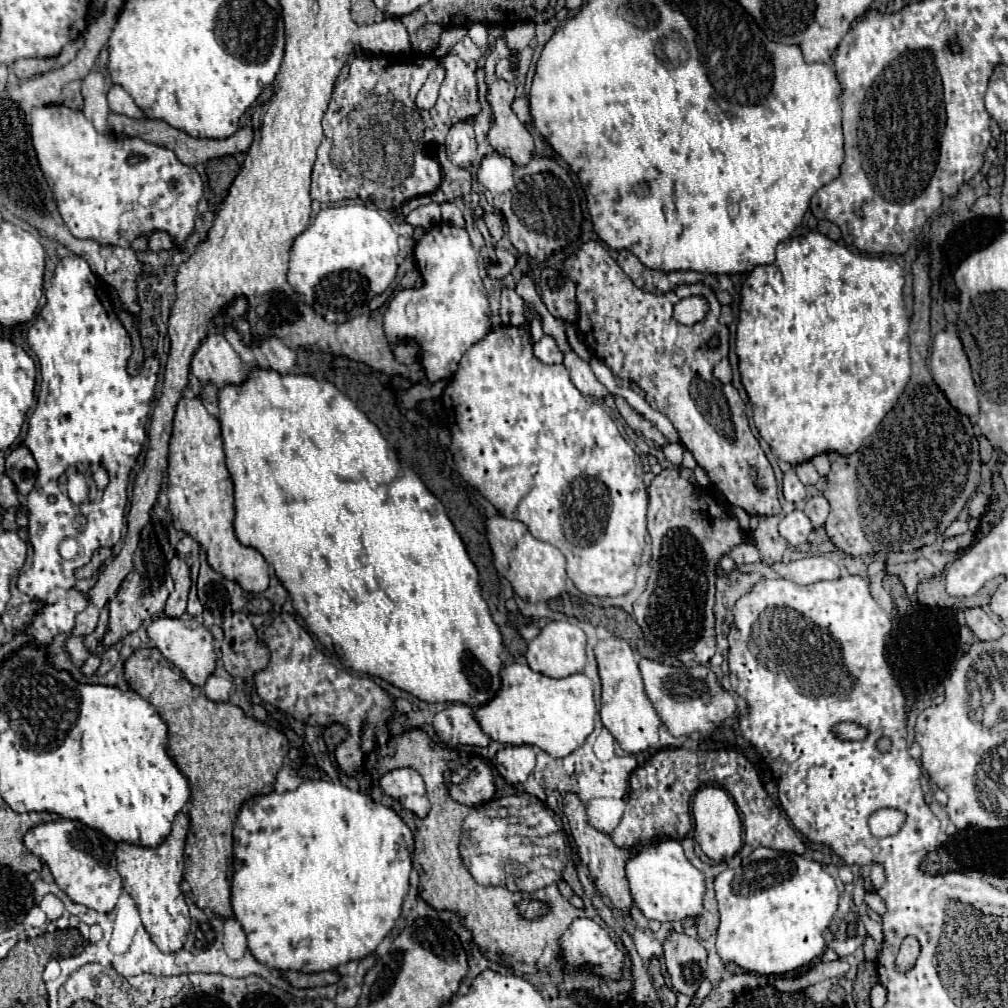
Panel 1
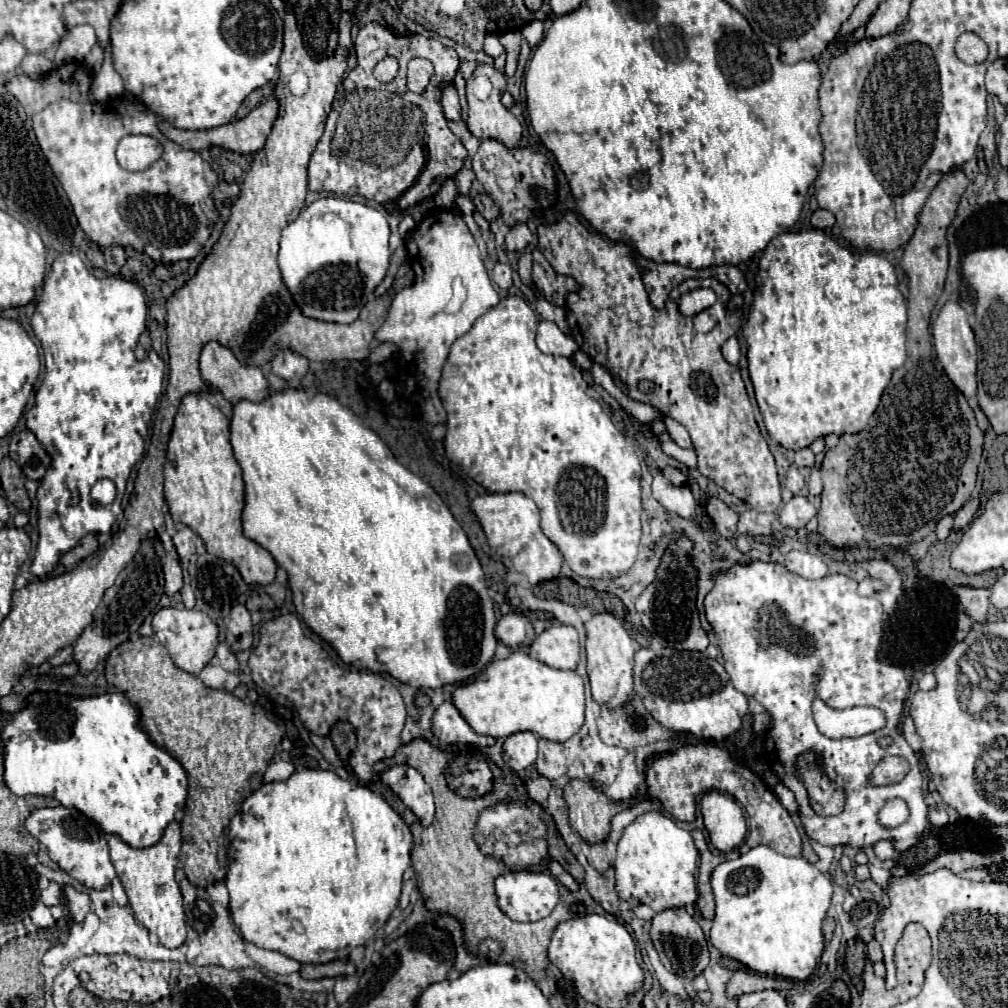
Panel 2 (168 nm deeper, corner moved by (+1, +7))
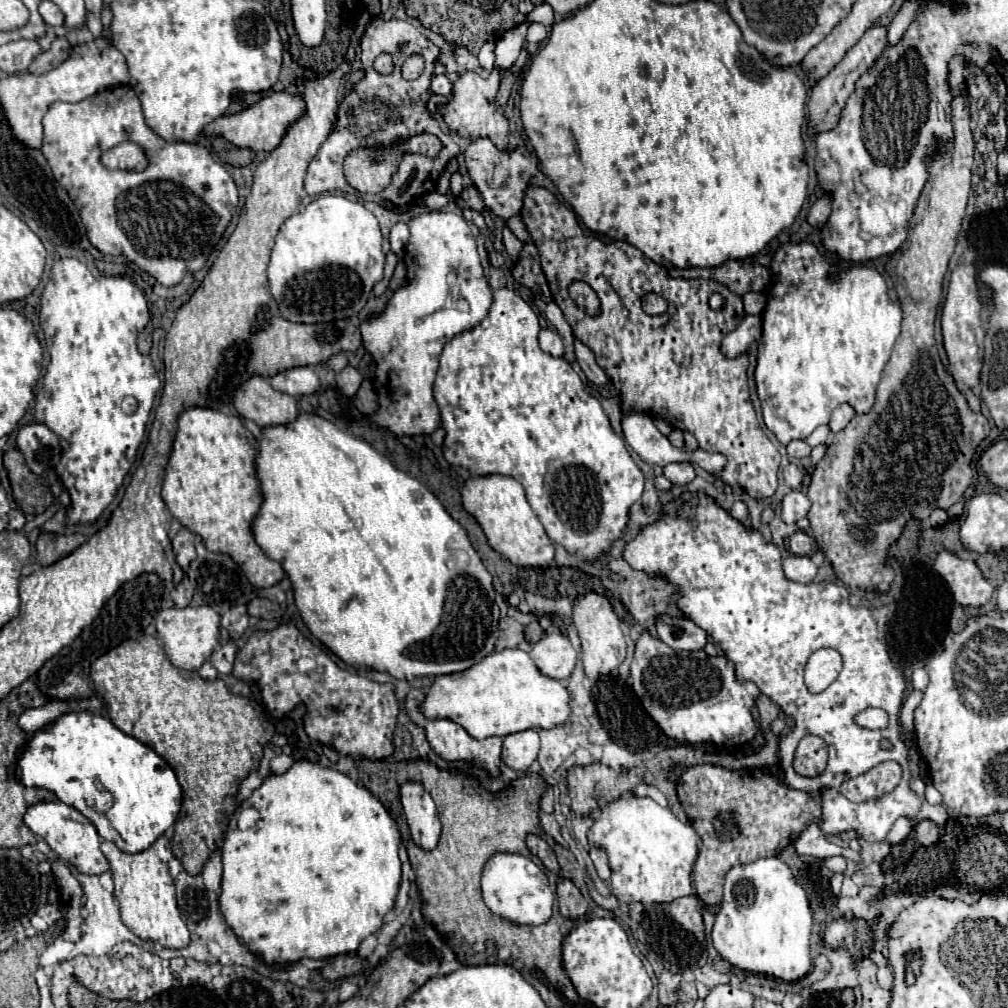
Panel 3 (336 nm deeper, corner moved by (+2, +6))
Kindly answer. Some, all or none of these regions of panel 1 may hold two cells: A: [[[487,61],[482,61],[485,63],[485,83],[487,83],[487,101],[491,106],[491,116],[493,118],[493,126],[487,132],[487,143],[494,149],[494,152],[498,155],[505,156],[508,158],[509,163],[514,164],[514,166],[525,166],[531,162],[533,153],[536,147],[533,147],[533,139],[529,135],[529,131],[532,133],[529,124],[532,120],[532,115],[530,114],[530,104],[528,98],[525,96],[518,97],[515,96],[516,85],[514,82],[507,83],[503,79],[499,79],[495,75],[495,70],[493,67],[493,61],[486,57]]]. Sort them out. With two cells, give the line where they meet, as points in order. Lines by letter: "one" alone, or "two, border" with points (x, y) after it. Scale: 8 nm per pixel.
A: two, border (516, 98), (510, 105), (510, 108), (521, 121), (528, 125)

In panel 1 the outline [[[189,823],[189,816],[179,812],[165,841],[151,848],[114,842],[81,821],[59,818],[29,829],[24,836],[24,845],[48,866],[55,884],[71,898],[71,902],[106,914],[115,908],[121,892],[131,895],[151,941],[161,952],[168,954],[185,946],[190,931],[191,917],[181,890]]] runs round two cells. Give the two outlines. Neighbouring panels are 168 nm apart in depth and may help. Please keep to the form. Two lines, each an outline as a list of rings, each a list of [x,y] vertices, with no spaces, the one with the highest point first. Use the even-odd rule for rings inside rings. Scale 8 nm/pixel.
[[[179,812],[173,819],[171,833],[158,847],[140,847],[116,842],[117,872],[121,876],[123,890],[135,900],[138,916],[150,935],[151,941],[163,953],[175,953],[185,946],[190,931],[191,917],[186,896],[181,890],[184,871],[184,845],[190,819]]]
[[[59,818],[32,827],[25,833],[24,845],[51,870],[55,884],[71,898],[71,902],[84,905],[95,912],[106,914],[115,908],[123,884],[115,857],[116,842],[105,834],[70,819]]]

